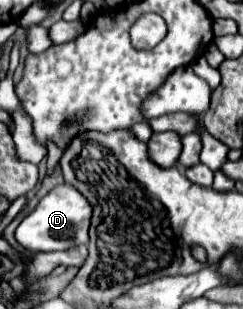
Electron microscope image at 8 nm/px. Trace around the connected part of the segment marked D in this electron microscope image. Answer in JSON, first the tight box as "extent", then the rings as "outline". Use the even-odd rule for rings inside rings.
{"extent":[16,184,92,252],"outline":[[[58,184],[52,188],[40,204],[24,218],[24,222],[16,230],[16,240],[32,250],[32,252],[54,252],[54,250],[68,250],[72,246],[88,244],[88,228],[92,220],[92,206],[88,200],[72,186],[72,184]]]}

